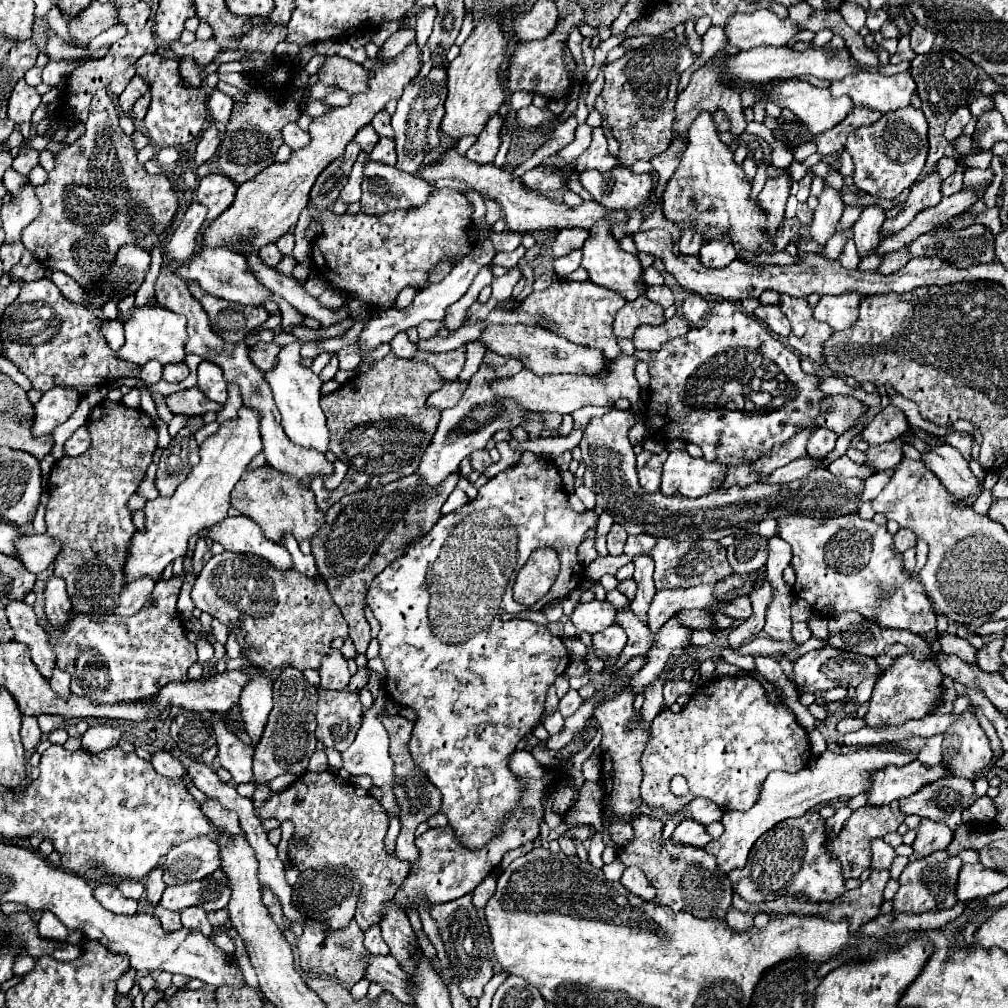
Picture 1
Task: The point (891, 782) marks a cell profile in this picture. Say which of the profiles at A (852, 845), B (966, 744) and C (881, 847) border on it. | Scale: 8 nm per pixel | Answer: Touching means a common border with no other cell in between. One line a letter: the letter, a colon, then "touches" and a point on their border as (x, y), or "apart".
A: touches (882, 804)
B: touches (947, 768)
C: apart

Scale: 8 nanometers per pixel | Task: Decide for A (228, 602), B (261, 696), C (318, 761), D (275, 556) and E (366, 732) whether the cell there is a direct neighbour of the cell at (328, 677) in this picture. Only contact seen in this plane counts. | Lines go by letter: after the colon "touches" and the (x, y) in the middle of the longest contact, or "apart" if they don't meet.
A: touches (322, 658)
B: apart
C: apart
D: apart
E: apart

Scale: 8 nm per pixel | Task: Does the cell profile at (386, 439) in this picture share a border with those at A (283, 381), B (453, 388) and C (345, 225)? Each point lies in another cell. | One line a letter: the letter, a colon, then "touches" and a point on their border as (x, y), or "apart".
A: touches (325, 421)
B: touches (428, 397)
C: apart

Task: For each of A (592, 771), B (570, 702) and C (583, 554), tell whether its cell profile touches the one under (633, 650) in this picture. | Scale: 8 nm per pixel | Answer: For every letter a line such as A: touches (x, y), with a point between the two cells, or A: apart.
A: apart
B: apart
C: apart

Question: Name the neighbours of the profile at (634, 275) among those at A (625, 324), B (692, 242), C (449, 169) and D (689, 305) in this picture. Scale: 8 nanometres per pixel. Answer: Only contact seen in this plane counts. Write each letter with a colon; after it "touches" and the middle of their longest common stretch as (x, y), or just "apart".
A: touches (635, 298)
B: apart
C: touches (601, 218)
D: apart

